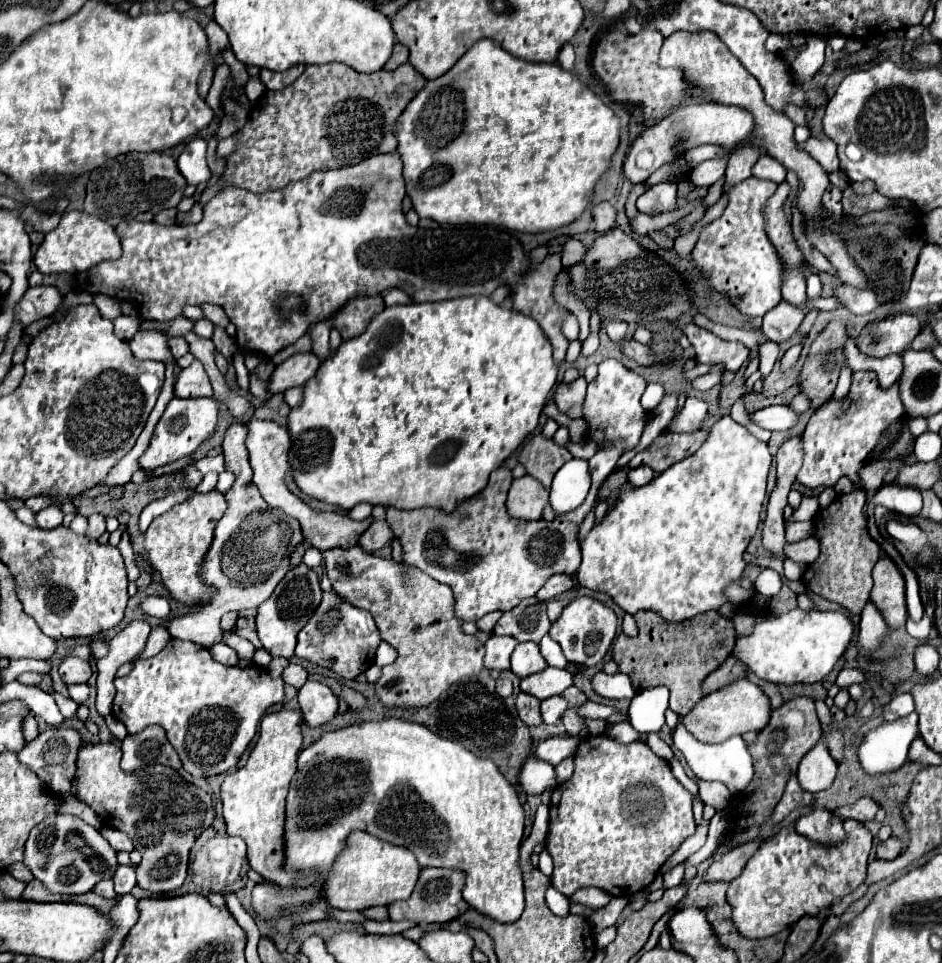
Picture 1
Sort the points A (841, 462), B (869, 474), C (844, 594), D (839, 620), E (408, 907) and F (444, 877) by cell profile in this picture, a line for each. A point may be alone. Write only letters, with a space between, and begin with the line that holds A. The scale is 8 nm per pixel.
A
B
C
D
E F

